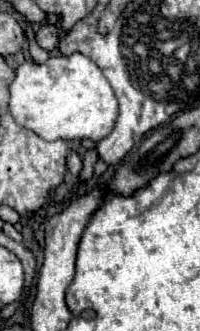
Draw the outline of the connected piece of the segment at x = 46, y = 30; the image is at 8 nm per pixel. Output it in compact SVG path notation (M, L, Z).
M44 22L44 24L36 30L36 42L38 42L38 46L44 48L46 52L54 52L56 46L58 46L58 28Z

